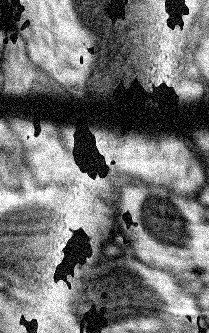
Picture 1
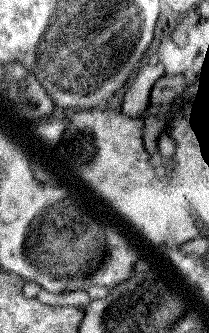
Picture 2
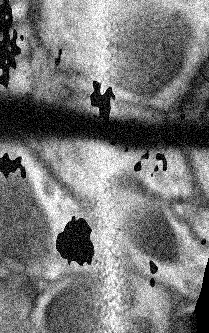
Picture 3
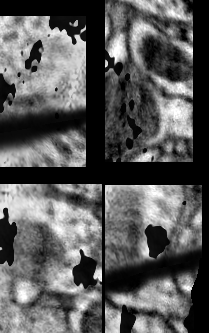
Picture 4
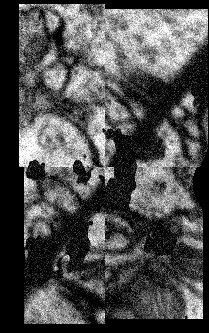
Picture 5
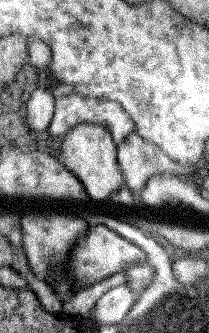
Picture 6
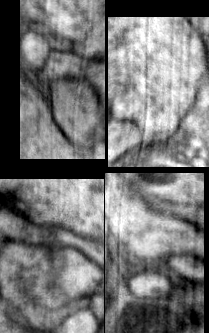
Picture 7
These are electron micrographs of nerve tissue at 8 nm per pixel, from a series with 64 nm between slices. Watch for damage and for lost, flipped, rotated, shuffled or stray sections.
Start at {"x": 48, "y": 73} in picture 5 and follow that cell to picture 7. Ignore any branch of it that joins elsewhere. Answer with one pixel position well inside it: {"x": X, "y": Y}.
{"x": 35, "y": 48}

